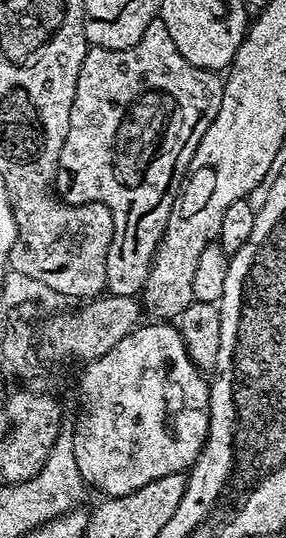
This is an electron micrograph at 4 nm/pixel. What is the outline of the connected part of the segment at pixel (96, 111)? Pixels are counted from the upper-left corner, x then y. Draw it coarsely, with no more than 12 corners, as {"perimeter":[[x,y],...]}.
{"perimeter":[[166,22],[89,47],[55,183],[139,297],[224,80]]}

